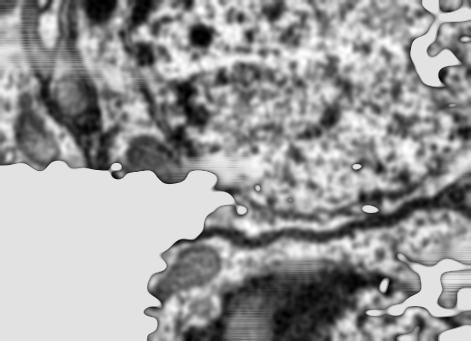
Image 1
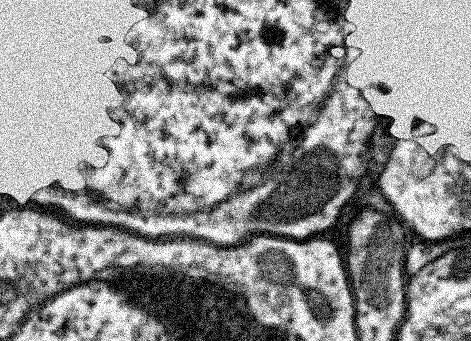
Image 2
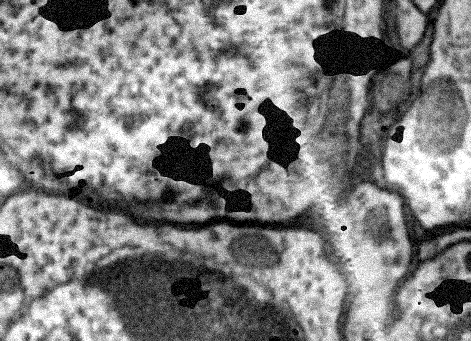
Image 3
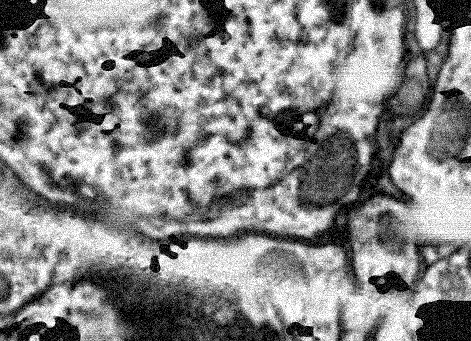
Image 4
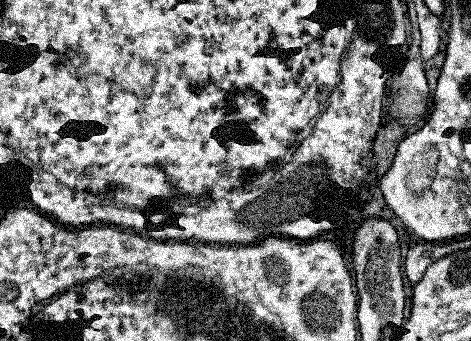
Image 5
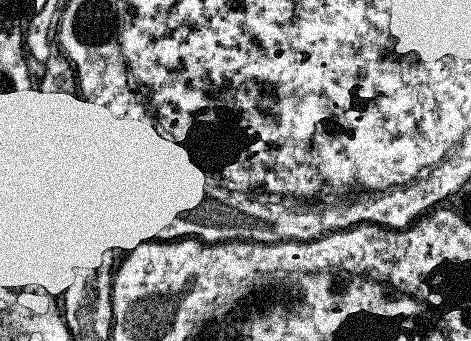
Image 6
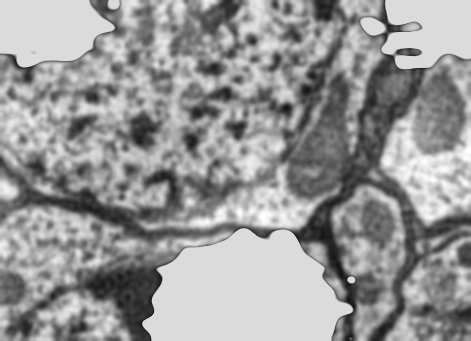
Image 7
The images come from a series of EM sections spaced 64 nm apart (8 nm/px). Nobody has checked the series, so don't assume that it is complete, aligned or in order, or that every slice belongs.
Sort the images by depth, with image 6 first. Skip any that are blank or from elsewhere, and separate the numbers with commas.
6, 5, 2, 1, 4, 7, 3

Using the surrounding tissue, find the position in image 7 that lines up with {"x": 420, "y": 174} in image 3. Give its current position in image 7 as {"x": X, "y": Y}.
{"x": 417, "y": 166}

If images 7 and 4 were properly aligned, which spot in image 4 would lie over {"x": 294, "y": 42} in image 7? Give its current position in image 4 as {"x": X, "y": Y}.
{"x": 305, "y": 45}

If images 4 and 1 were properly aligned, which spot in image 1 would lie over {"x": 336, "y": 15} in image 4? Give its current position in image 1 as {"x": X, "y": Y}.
{"x": 145, "y": 12}

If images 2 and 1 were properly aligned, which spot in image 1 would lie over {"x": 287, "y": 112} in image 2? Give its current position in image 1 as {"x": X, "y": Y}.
{"x": 183, "y": 112}

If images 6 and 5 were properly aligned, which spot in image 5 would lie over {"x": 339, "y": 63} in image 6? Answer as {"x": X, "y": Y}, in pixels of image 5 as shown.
{"x": 131, "y": 63}

